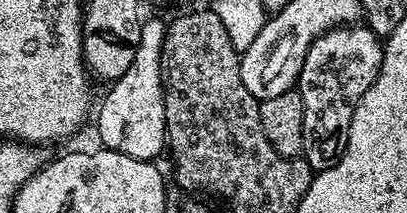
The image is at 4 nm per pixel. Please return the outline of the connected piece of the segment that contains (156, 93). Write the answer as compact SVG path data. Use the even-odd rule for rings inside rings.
M153 17L144 22L141 27L141 38L134 51L134 58L131 60L130 67L127 68L122 77L114 80L108 87L109 94L101 101L101 110L96 110L95 124L102 135L102 143L104 148L122 153L123 155L131 155L131 159L139 159L140 161L153 161L160 155L161 149L166 148L167 138L165 136L165 89L161 85L161 48L163 47L163 39L165 38L164 20Z

